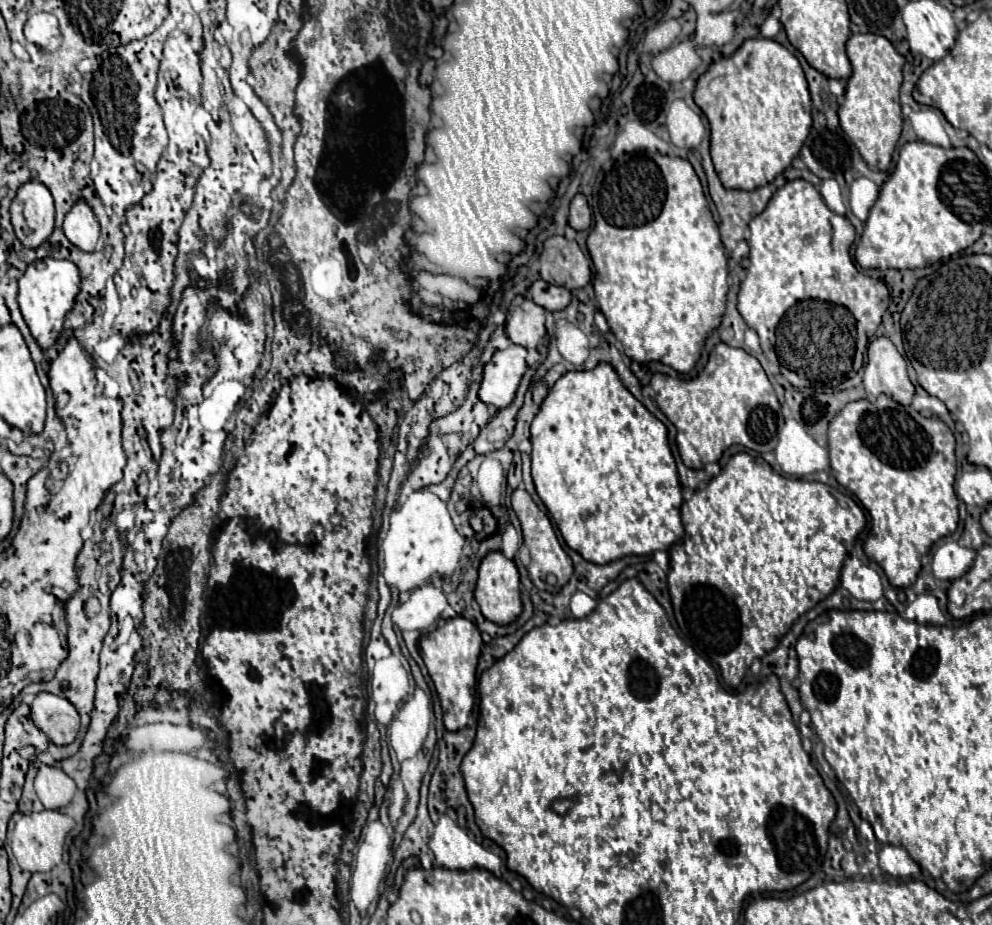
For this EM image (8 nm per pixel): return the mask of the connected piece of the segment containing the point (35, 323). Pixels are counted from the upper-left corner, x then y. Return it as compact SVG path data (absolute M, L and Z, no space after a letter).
M50 257L38 259L26 267L18 285L20 285L18 303L20 303L20 311L24 315L24 321L28 323L34 339L38 341L38 345L42 349L52 347L62 331L64 315L72 309L74 297L80 291L78 267L68 259L50 259Z

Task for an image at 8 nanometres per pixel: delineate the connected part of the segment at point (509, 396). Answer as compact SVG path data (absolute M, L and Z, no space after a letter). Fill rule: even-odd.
M510 345L508 349L496 351L490 363L484 365L482 383L478 397L486 405L506 407L512 403L518 383L526 371L526 349L520 345Z

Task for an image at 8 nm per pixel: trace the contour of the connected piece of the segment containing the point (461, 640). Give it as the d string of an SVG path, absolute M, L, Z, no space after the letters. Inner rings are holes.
M462 615L440 621L440 625L434 631L422 635L420 639L420 655L436 685L442 711L444 711L444 725L448 731L462 729L474 707L476 665L480 657L480 647L482 647L482 637L480 637L478 627Z

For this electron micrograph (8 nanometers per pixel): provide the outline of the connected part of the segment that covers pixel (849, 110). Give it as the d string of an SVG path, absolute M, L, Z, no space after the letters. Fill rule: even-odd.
M874 33L852 35L846 43L846 53L852 63L852 75L844 93L844 103L838 109L840 125L860 151L862 159L870 167L886 171L890 167L892 153L902 131L898 89L902 85L904 57L884 35Z

